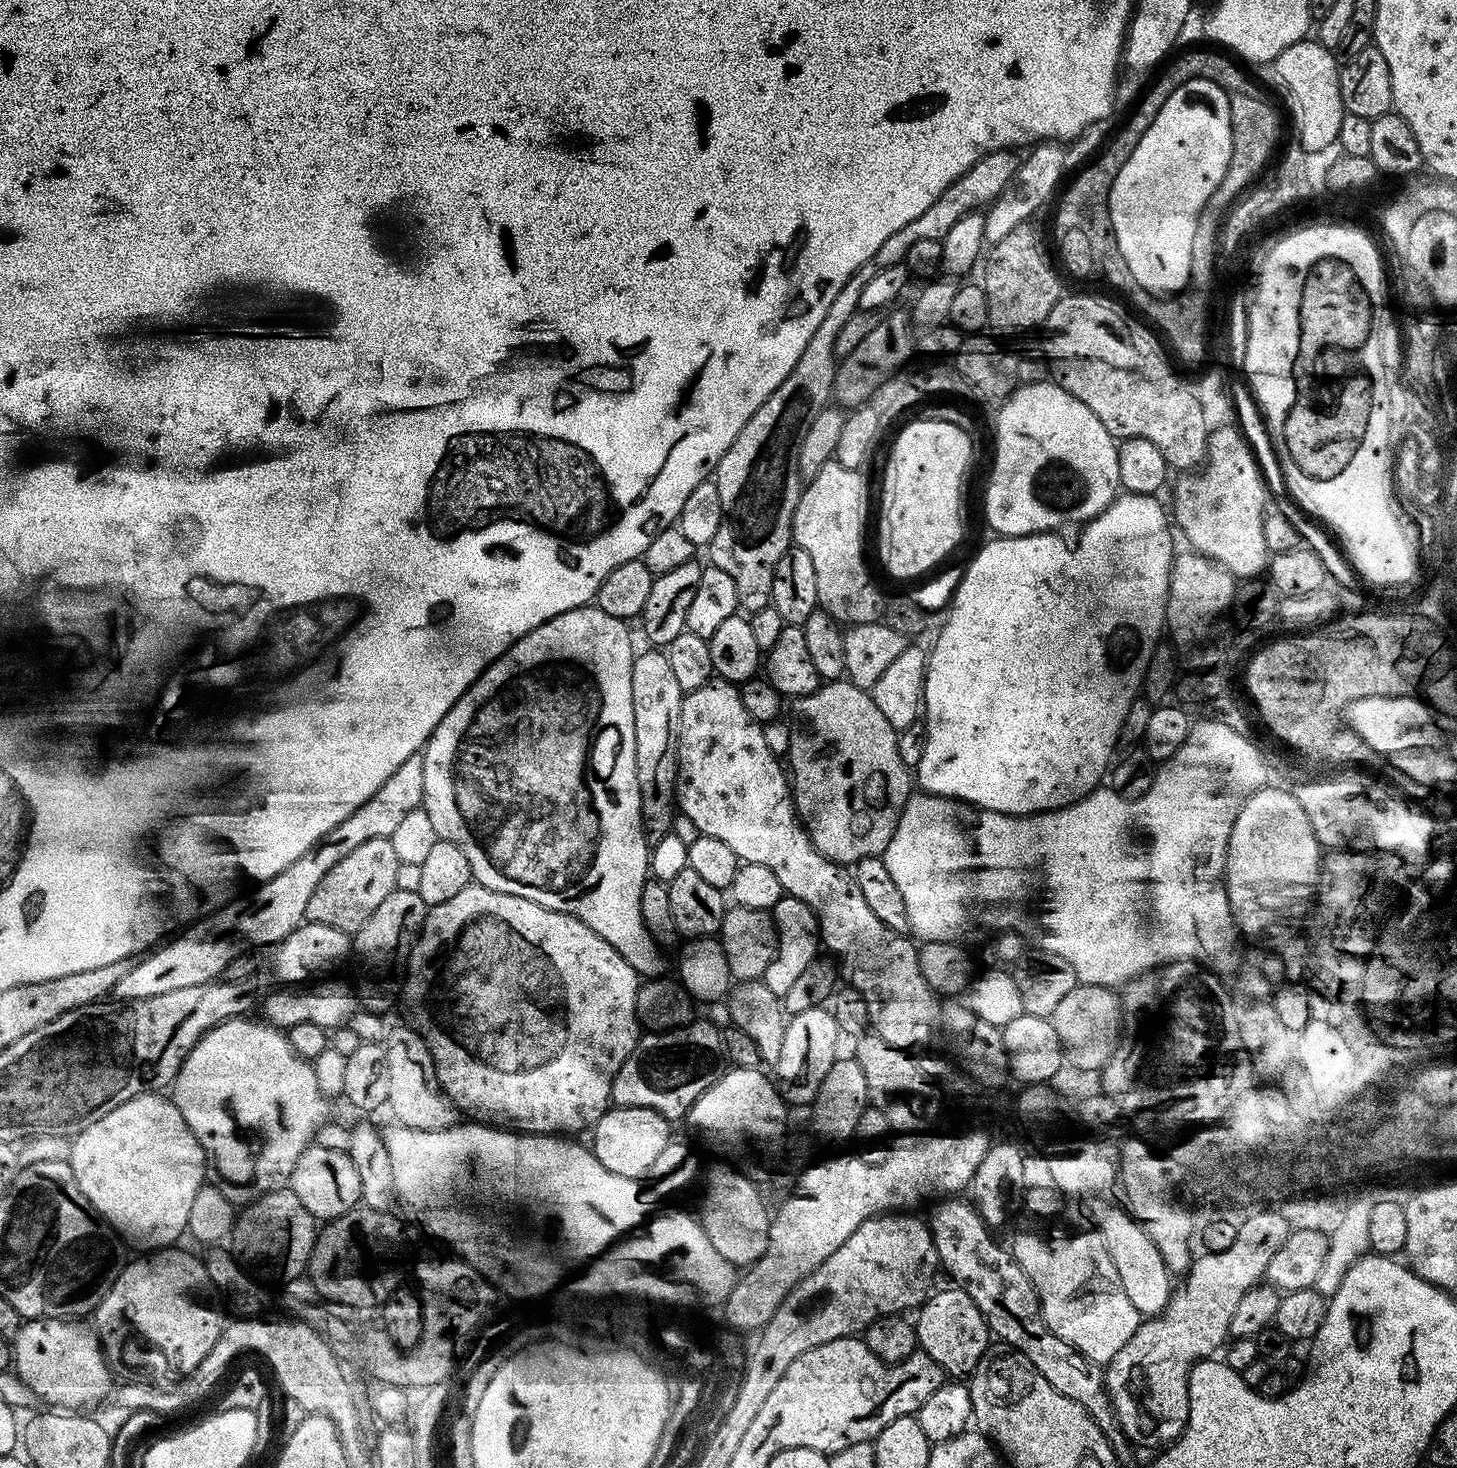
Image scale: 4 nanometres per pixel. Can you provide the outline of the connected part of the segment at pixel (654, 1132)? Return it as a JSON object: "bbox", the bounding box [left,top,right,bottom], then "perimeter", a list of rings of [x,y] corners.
{"bbox":[592,1107,673,1180],"perimeter":[[[609,1107],[608,1111],[598,1118],[595,1125],[595,1143],[592,1153],[614,1174],[622,1174],[626,1178],[640,1180],[647,1177],[652,1171],[658,1154],[666,1150],[666,1146],[673,1139],[670,1122],[662,1114],[658,1114],[652,1108],[629,1108]]]}

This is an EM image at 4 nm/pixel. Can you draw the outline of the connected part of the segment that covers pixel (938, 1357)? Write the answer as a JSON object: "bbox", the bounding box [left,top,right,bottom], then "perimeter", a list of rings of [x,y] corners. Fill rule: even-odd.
{"bbox":[915,1286,989,1378],"perimeter":[[[955,1286],[947,1287],[941,1292],[933,1291],[915,1313],[916,1343],[919,1351],[934,1358],[934,1362],[938,1362],[938,1366],[942,1366],[942,1370],[949,1377],[968,1378],[984,1353],[989,1351],[988,1323],[978,1306],[974,1306],[974,1298],[970,1298],[970,1294]]]}

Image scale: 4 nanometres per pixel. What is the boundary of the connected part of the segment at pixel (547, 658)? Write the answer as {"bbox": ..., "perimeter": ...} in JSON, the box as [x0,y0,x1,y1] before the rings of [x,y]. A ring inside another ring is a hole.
{"bbox":[422,606,665,978],"perimeter":[[[595,606],[575,608],[569,612],[558,614],[553,620],[548,620],[542,626],[538,626],[530,634],[523,636],[517,644],[512,645],[494,663],[489,664],[480,673],[477,680],[457,698],[454,706],[442,718],[442,722],[438,722],[438,726],[432,732],[432,737],[428,739],[428,743],[422,749],[424,769],[426,770],[426,786],[424,787],[422,806],[426,810],[426,814],[430,814],[430,822],[434,825],[437,837],[446,842],[454,842],[454,846],[458,846],[458,850],[462,850],[462,854],[466,854],[466,858],[470,862],[472,879],[475,883],[486,886],[490,890],[498,890],[502,894],[514,894],[518,898],[530,898],[530,902],[538,902],[538,906],[546,906],[550,910],[565,912],[582,922],[586,922],[586,926],[590,926],[590,930],[594,930],[594,934],[598,934],[603,940],[610,942],[610,946],[614,946],[614,950],[618,950],[618,954],[622,954],[622,958],[626,958],[626,962],[630,962],[630,966],[637,974],[644,978],[660,978],[665,975],[663,973],[665,949],[658,946],[655,938],[648,933],[648,927],[642,918],[642,890],[645,880],[649,879],[650,876],[650,845],[644,834],[644,819],[640,813],[640,795],[638,794],[638,770],[636,769],[636,747],[634,746],[634,702],[630,690],[634,647],[632,648],[632,636],[628,633],[628,628],[629,625],[625,621],[614,618]]]}

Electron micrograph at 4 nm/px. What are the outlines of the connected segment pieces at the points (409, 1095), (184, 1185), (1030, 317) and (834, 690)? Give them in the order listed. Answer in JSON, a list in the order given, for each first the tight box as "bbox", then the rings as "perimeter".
[{"bbox":[386,1027,458,1130],"perimeter":[[[393,1027],[386,1047],[390,1062],[390,1098],[387,1107],[396,1115],[397,1125],[414,1130],[442,1130],[453,1128],[458,1122],[458,1109],[454,1101],[440,1085],[432,1047],[424,1039],[423,1032],[412,1028]]]},{"bbox":[71,1094,206,1250],"perimeter":[[[164,1094],[135,1096],[130,1102],[110,1110],[106,1118],[98,1118],[94,1126],[86,1126],[72,1143],[71,1163],[84,1179],[84,1192],[90,1203],[121,1237],[129,1236],[145,1244],[148,1250],[175,1245],[175,1240],[185,1235],[194,1194],[198,1194],[206,1180],[204,1148],[185,1122],[179,1107],[169,1100]]]},{"bbox":[982,222,1062,338],"perimeter":[[[1029,222],[1014,226],[1014,230],[1010,230],[1010,234],[1006,234],[1006,238],[1002,238],[1002,242],[991,245],[990,251],[987,253],[987,256],[989,255],[988,265],[984,268],[982,287],[988,303],[988,328],[1000,338],[1024,336],[1027,332],[1034,331],[1035,328],[1043,329],[1050,310],[1054,310],[1054,306],[1062,295],[1060,276],[1056,273],[1055,266],[1052,265],[1048,244],[1044,241],[1043,234],[1034,225],[1035,223]]]},{"bbox":[786,678,914,866],"perimeter":[[[846,678],[821,683],[816,691],[809,696],[799,697],[795,704],[796,709],[792,712],[793,717],[791,716],[791,719],[794,721],[794,731],[792,741],[790,742],[790,750],[786,757],[786,768],[790,773],[790,787],[792,798],[796,802],[796,815],[799,816],[800,823],[804,825],[804,829],[808,831],[808,837],[810,837],[816,849],[826,859],[832,860],[836,864],[854,866],[862,858],[883,856],[886,846],[890,846],[890,838],[894,838],[894,830],[898,826],[898,818],[904,813],[906,802],[914,791],[913,773],[906,766],[906,762],[902,762],[902,754],[898,754],[897,725],[894,726],[888,721],[891,720],[889,713],[878,710],[878,706],[874,706],[874,698],[871,691],[854,686]]]}]

